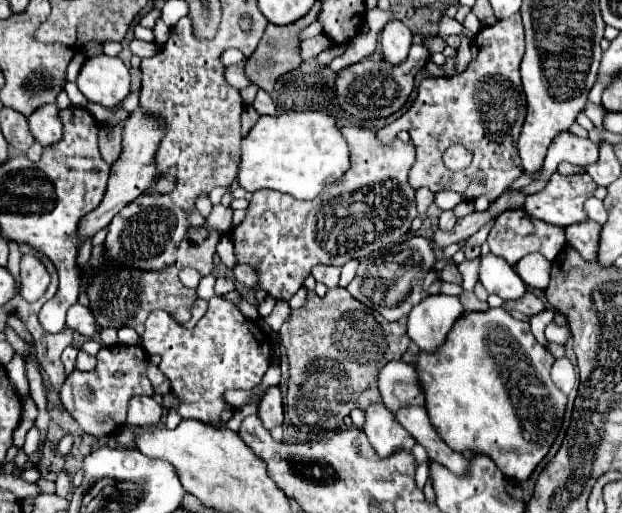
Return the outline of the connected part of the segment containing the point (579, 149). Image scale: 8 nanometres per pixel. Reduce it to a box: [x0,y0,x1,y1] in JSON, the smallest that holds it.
[522,132,600,195]

